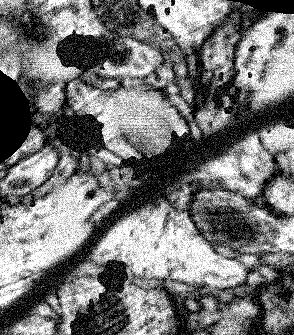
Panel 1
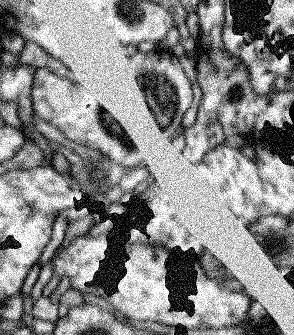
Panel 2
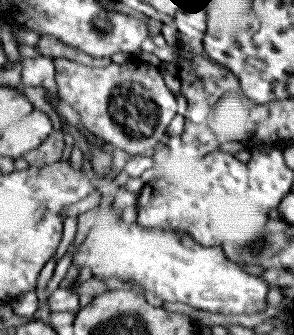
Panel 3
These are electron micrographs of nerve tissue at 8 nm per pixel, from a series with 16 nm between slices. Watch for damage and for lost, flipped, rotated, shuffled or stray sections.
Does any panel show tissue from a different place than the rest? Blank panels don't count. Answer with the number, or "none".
none

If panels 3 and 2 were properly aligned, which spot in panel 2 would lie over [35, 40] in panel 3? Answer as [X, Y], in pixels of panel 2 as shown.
[21, 47]

